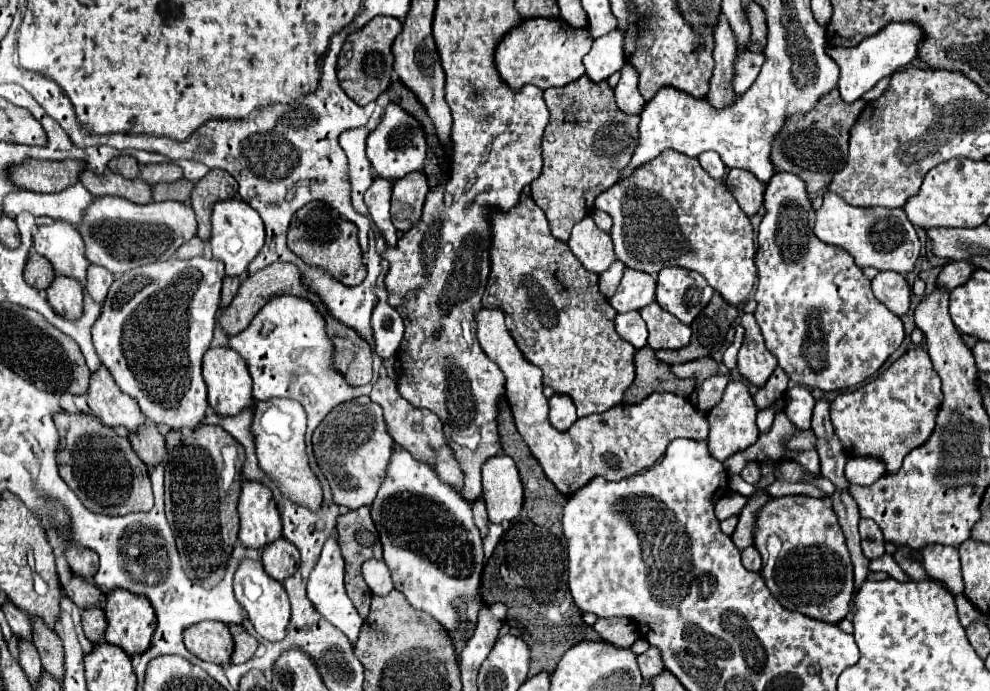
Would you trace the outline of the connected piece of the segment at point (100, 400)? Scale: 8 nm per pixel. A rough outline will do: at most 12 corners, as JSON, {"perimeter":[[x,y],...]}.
{"perimeter":[[104,366],[90,378],[88,406],[110,428],[138,432],[136,400]]}

